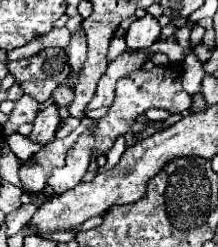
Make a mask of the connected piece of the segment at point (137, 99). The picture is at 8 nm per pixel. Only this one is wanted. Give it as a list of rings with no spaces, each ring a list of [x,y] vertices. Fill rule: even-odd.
[[[173,65],[153,67],[151,71],[137,69],[135,73],[129,73],[127,77],[123,77],[117,83],[117,95],[115,95],[115,101],[109,107],[107,115],[97,121],[97,129],[93,133],[83,133],[79,137],[79,141],[67,151],[65,165],[61,169],[55,169],[55,173],[49,177],[47,185],[53,187],[53,191],[57,195],[61,195],[61,193],[73,189],[75,185],[79,185],[83,181],[87,169],[89,169],[89,159],[95,153],[105,155],[111,149],[111,145],[114,145],[117,137],[125,135],[131,129],[135,117],[143,115],[151,107],[165,107],[171,113],[181,113],[181,111],[191,107],[191,95],[187,95],[181,87],[181,69],[175,69]]]

